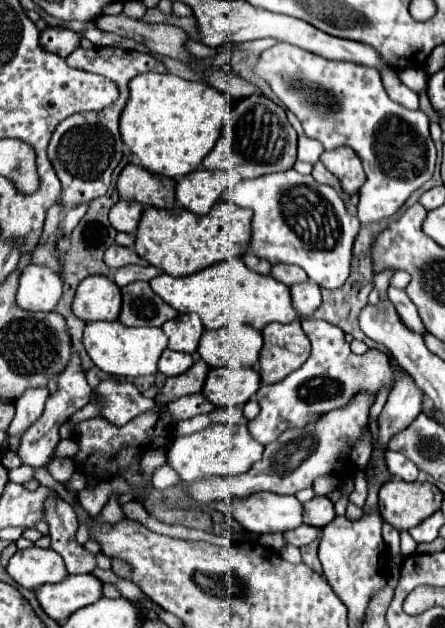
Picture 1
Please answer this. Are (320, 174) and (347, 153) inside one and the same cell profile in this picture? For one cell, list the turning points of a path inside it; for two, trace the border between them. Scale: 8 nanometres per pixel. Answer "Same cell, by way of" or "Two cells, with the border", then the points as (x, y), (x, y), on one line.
Two cells, with the border (320, 161), (325, 165), (325, 168), (327, 168), (327, 170), (330, 173), (335, 174), (335, 176), (341, 181), (343, 190), (348, 195), (350, 195)

